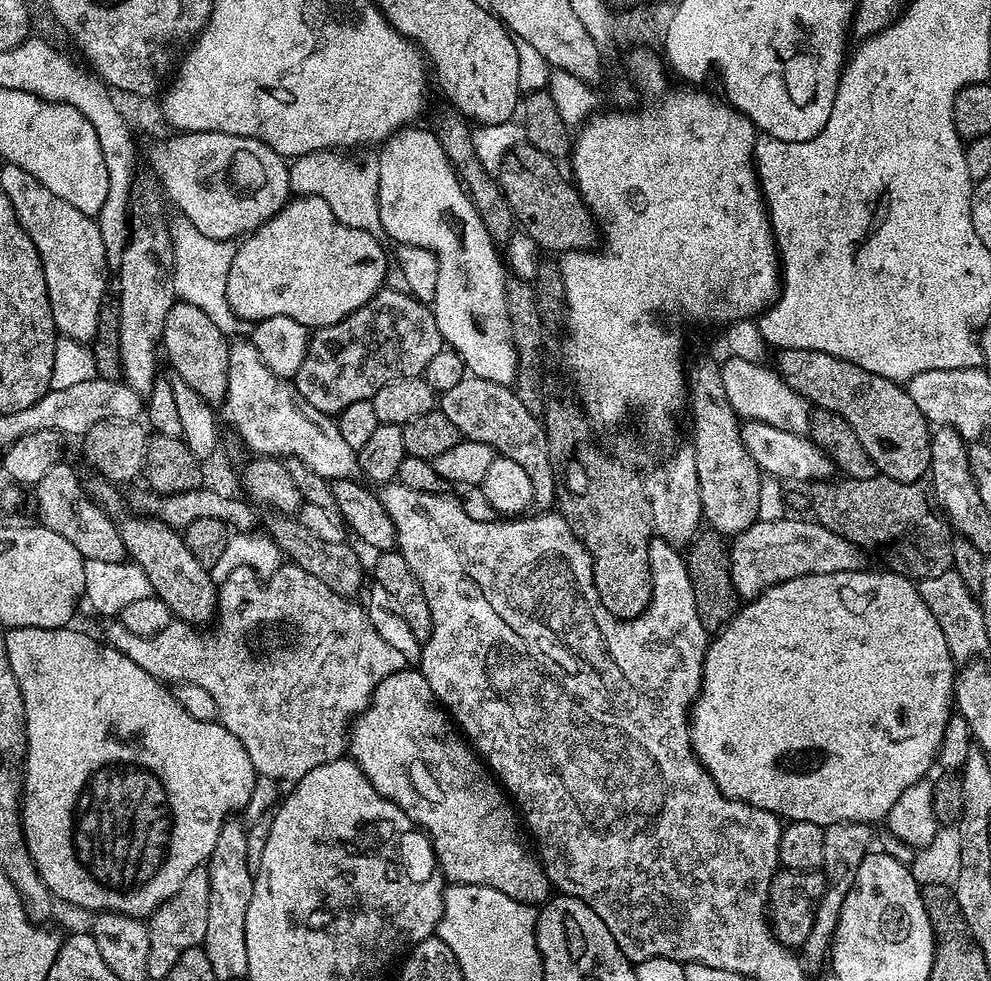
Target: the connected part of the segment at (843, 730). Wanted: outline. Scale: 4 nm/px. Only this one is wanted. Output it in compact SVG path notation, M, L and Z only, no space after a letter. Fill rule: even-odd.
M891 570L864 571L810 574L770 586L755 600L745 603L734 619L715 633L704 659L700 693L690 709L690 727L692 749L723 796L741 800L743 804L752 804L788 822L801 820L821 826L858 822L872 826L875 820L883 821L887 817L890 806L902 798L902 790L914 786L929 775L928 771L940 752L948 719L954 716L958 668L947 648L946 636L938 619L934 618L930 607L926 606L917 592L917 585L908 577Z

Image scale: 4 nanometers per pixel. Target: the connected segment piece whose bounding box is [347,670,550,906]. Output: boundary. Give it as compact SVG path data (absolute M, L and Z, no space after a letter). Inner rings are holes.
M419 670L395 672L386 678L382 678L382 682L378 682L378 686L372 695L372 701L368 703L367 708L359 716L355 717L354 723L351 725L347 751L350 753L351 759L355 760L356 765L362 770L362 774L366 774L368 781L378 790L378 794L382 794L390 802L397 804L409 817L411 823L417 829L423 830L426 833L428 839L431 840L432 848L436 854L436 861L443 872L445 881L453 884L490 886L494 890L502 890L502 894L514 898L520 904L540 906L549 899L550 885L548 883L548 875L544 873L544 866L540 863L539 855L530 847L529 841L522 831L522 820L518 815L517 809L514 807L513 801L506 795L503 787L498 783L497 777L493 775L488 765L480 759L472 745L454 727L449 713L438 703L436 696L432 693L430 686L426 682L426 678Z

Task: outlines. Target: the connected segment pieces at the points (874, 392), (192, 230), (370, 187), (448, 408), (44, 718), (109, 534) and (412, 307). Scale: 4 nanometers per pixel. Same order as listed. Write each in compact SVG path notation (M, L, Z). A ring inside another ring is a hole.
M781 348L775 355L775 371L802 399L816 408L842 414L850 422L879 475L907 484L923 481L929 475L933 429L903 383L870 374L854 362L834 358L834 354L822 350Z
M177 215L175 219L176 221L171 221L170 231L172 233L172 277L176 295L183 303L198 306L198 310L202 310L202 314L206 314L206 318L210 318L210 322L218 326L218 330L222 330L225 334L232 334L236 324L238 325L238 318L226 298L226 278L230 278L230 262L234 262L237 245L227 240L206 238L206 234L198 231L184 216Z
M340 150L311 152L295 157L288 164L288 186L296 196L317 196L330 206L334 218L351 228L373 234L381 231L378 206L378 170L380 161L375 155L355 160L355 155Z
M466 374L455 386L450 386L450 390L439 393L438 409L454 422L463 439L486 442L486 446L518 462L518 466L530 474L534 488L532 503L537 509L548 510L553 507L556 483L548 453L548 436L544 433L541 417L530 414L530 410L518 402L515 391L509 385L486 382L486 378Z
M8 628L6 631L6 655L10 658L14 678L18 678L18 690L22 690L24 725L28 735L28 750L22 761L20 827L24 829L24 841L34 866L57 901L65 900L76 908L85 908L88 914L121 912L127 916L147 918L161 908L165 900L178 894L192 871L201 867L212 855L218 836L230 817L239 808L247 809L257 774L242 742L238 742L238 738L234 738L223 724L216 720L194 718L194 714L186 711L176 700L173 689L146 674L138 662L130 662L126 654L111 644L99 639L96 641L94 637L75 632L73 628Z
M59 462L43 475L42 480L34 485L36 492L36 512L40 515L39 523L62 534L84 556L85 560L98 562L118 562L124 560L126 553L120 537L117 521L111 520L109 513L80 485L76 472L66 462Z
M381 288L372 295L370 302L342 318L342 322L317 328L311 333L306 356L302 358L302 364L296 371L294 383L298 394L302 394L302 398L306 398L310 406L314 406L314 410L325 414L339 414L354 402L371 400L374 394L378 394L378 390L382 390L382 386L386 386L386 382L420 376L445 347L431 307L425 301L397 288Z

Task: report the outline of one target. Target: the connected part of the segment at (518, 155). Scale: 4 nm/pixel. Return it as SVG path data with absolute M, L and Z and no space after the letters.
M521 142L499 165L500 174L497 174L496 180L515 221L523 225L523 233L529 235L539 249L552 250L557 254L587 251L598 240L595 217L585 207L579 189L558 166L559 163L551 156L527 142Z

